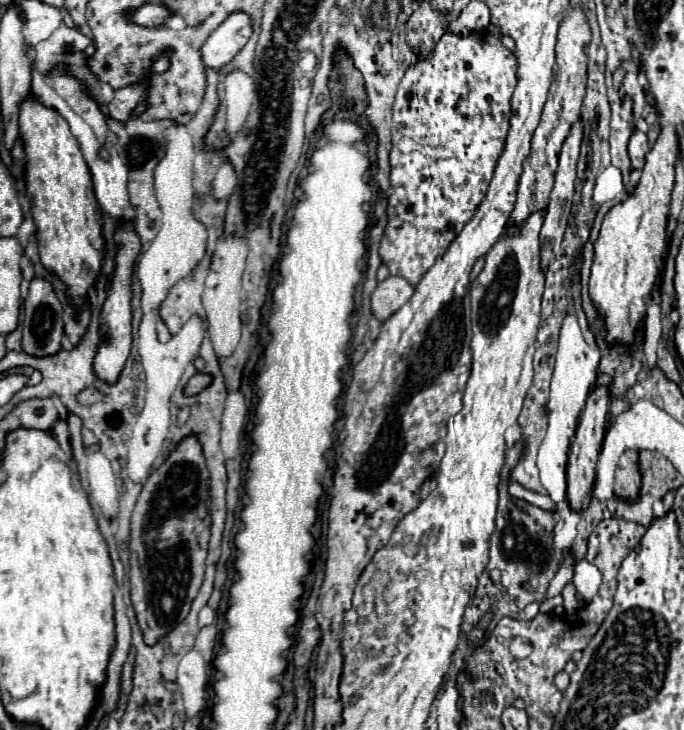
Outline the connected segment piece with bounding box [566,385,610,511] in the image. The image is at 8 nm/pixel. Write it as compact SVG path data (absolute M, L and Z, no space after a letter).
M598 385L586 399L586 405L580 413L580 423L576 429L576 435L570 443L568 449L568 469L566 469L566 499L572 511L580 511L584 499L590 495L592 487L594 487L594 477L596 477L596 461L598 461L598 453L602 449L602 439L604 439L604 431L606 431L606 413L608 413L608 387Z

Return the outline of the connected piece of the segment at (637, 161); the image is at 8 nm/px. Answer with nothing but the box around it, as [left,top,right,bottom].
[628,131,648,169]

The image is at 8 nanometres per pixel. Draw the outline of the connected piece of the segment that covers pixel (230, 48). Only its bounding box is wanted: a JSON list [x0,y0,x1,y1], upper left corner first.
[202,11,252,69]

